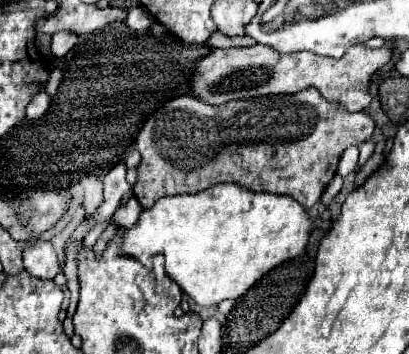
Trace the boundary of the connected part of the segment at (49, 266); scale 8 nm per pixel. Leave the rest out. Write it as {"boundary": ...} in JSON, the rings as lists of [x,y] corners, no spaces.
{"boundary":[[[41,239],[25,245],[23,263],[25,263],[25,271],[31,277],[41,279],[41,281],[51,281],[61,269],[53,245],[49,241],[41,241]]]}

